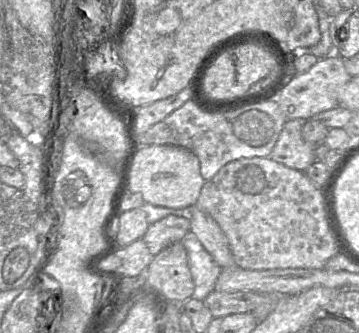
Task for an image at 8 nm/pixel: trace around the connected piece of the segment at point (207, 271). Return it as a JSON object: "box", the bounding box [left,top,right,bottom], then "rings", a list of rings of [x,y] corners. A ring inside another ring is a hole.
{"box":[180,231,222,301],"rings":[[[191,231],[180,242],[187,251],[188,264],[194,282],[192,298],[204,301],[207,295],[214,290],[222,268]]]}

